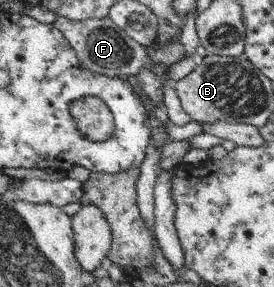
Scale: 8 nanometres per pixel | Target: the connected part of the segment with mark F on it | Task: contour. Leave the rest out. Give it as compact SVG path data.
M55 16L52 25L63 34L65 40L75 50L76 58L83 68L95 74L109 77L137 76L143 66L147 66L145 47L137 44L124 30L117 28L107 16L102 19L82 21Z

